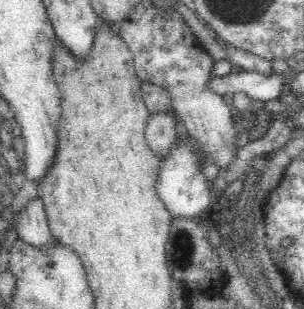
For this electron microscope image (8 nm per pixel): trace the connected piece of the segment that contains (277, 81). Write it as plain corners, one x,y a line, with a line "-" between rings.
237,69
225,77
214,77
209,82
209,88
219,95
233,96
236,91
242,91
252,100
272,103
281,93
285,93
288,77
279,73
262,75
257,71

